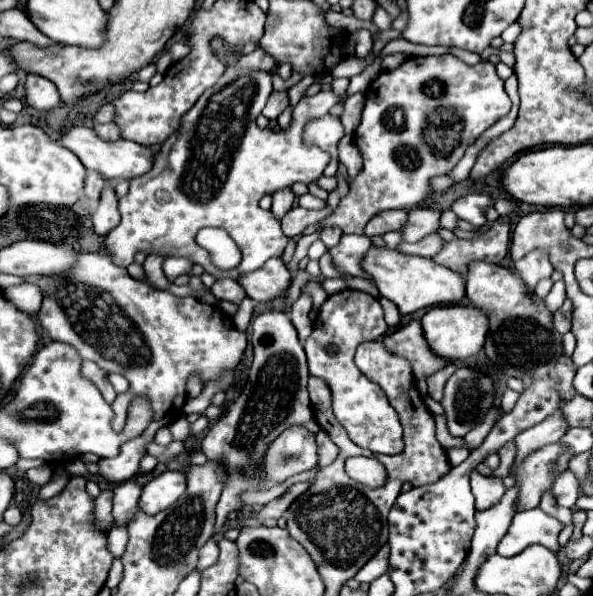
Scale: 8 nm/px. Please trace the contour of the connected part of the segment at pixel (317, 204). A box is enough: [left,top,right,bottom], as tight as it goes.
[299,193,325,210]

